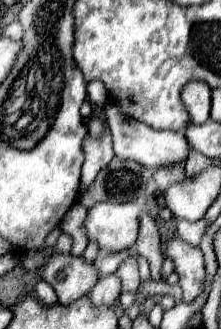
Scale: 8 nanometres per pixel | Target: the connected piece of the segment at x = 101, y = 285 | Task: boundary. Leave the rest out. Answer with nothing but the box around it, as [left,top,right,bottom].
[90,273,122,305]

